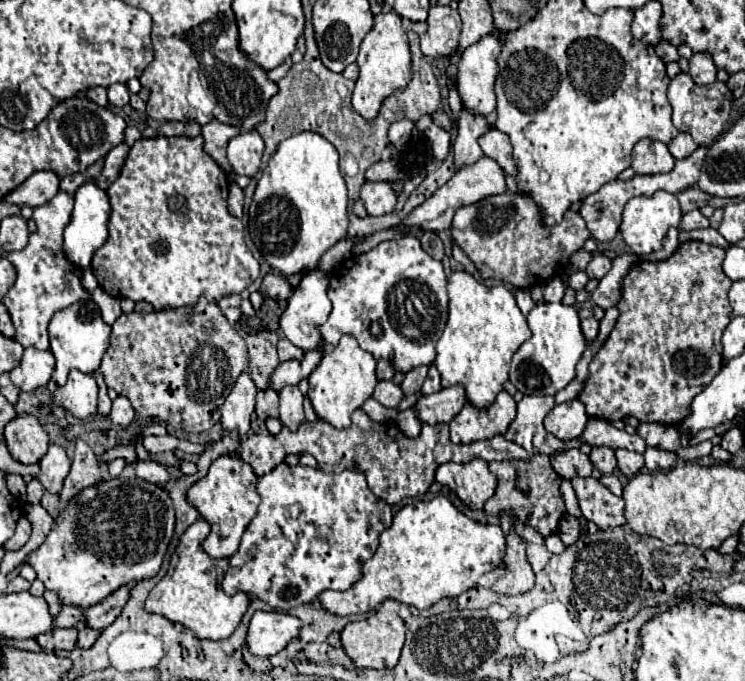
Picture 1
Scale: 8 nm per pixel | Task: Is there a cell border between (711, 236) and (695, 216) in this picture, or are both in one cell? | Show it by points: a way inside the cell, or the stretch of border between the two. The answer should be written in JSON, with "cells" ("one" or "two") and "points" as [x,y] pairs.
{"cells":"two","points":[[680,230],[690,232],[693,230],[709,229],[710,227]]}

